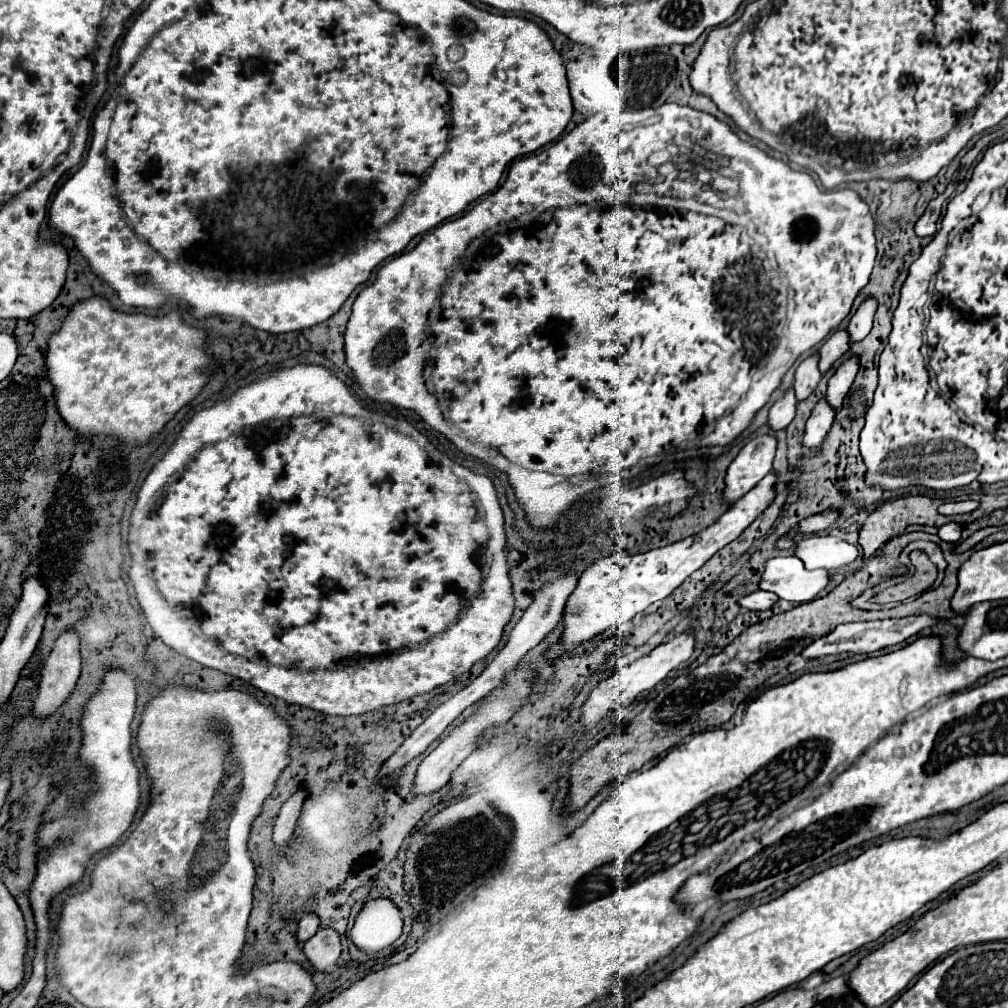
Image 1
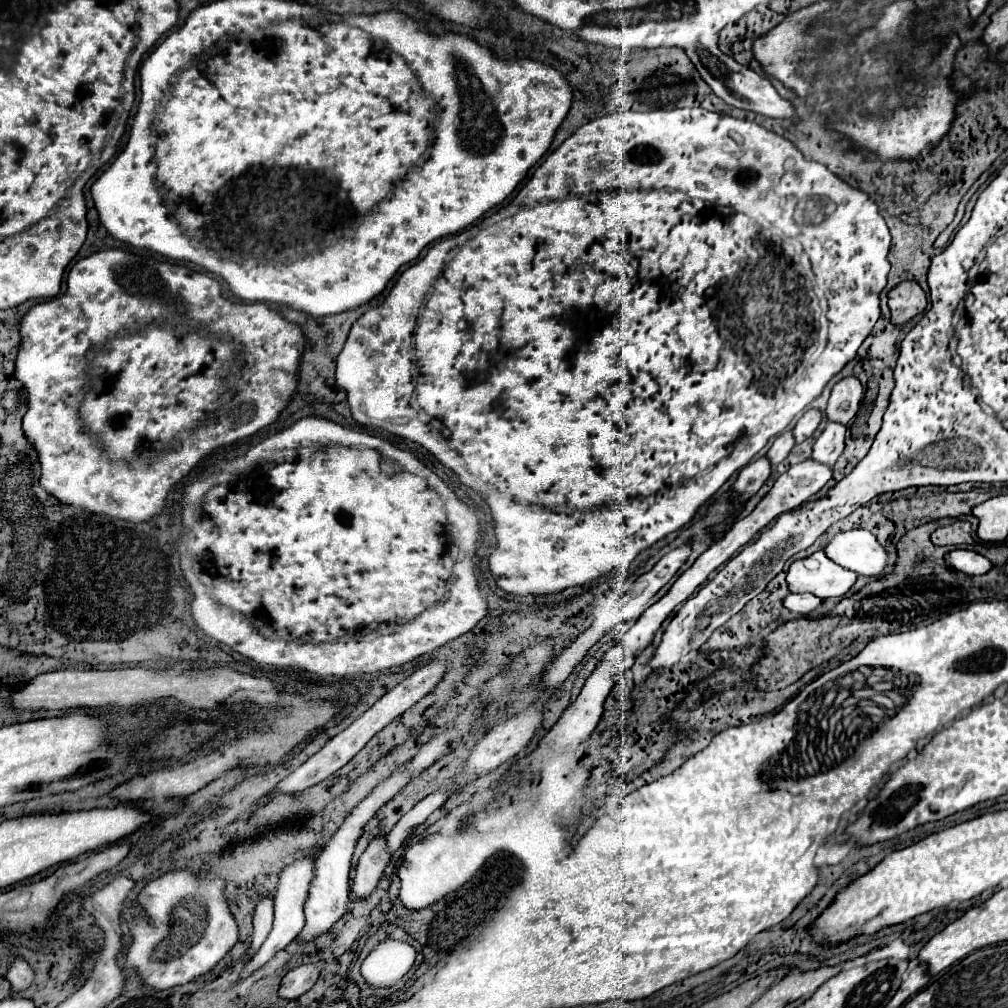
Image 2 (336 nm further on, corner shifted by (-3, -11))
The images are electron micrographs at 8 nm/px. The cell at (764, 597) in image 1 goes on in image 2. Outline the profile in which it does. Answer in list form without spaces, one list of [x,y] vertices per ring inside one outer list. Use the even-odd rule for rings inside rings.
[[[788,594],[788,596],[782,600],[782,604],[784,604],[790,612],[796,612],[796,614],[806,616],[806,614],[814,612],[814,610],[822,604],[822,600],[816,598],[814,594]]]

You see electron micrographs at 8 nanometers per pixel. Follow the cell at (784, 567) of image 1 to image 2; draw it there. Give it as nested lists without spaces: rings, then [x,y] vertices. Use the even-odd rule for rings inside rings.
[[[814,552],[804,560],[796,560],[790,564],[786,574],[790,592],[810,592],[822,600],[826,598],[842,598],[856,582],[856,574],[836,566],[826,558],[826,554]]]

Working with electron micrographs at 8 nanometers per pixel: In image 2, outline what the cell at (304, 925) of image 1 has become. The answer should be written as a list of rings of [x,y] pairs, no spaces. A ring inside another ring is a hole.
[[[302,964],[298,968],[292,968],[282,978],[282,984],[280,984],[278,994],[282,998],[288,998],[288,1000],[298,998],[300,994],[308,992],[314,986],[314,982],[318,980],[318,974],[320,974],[320,970],[318,970],[316,964]]]

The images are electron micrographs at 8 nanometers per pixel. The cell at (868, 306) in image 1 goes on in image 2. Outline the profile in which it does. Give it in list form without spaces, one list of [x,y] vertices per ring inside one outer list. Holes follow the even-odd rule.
[[[856,376],[842,378],[830,392],[830,400],[828,400],[828,408],[826,408],[828,420],[848,424],[858,412],[862,394],[864,394],[864,390]]]

